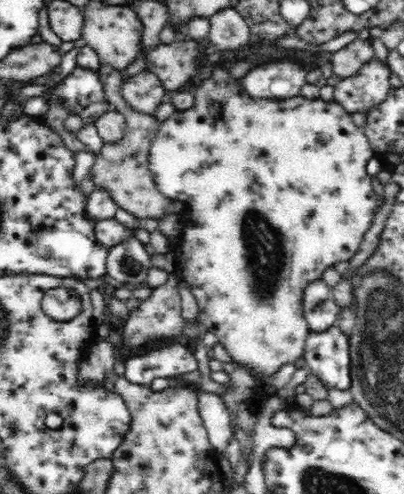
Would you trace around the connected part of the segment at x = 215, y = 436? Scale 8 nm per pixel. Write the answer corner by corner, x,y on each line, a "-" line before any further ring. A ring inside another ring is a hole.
199,390
199,398
200,416
206,430
208,430
210,443
214,445
214,449
222,453
226,450
233,434
226,405
223,404
222,397
218,394
205,393

